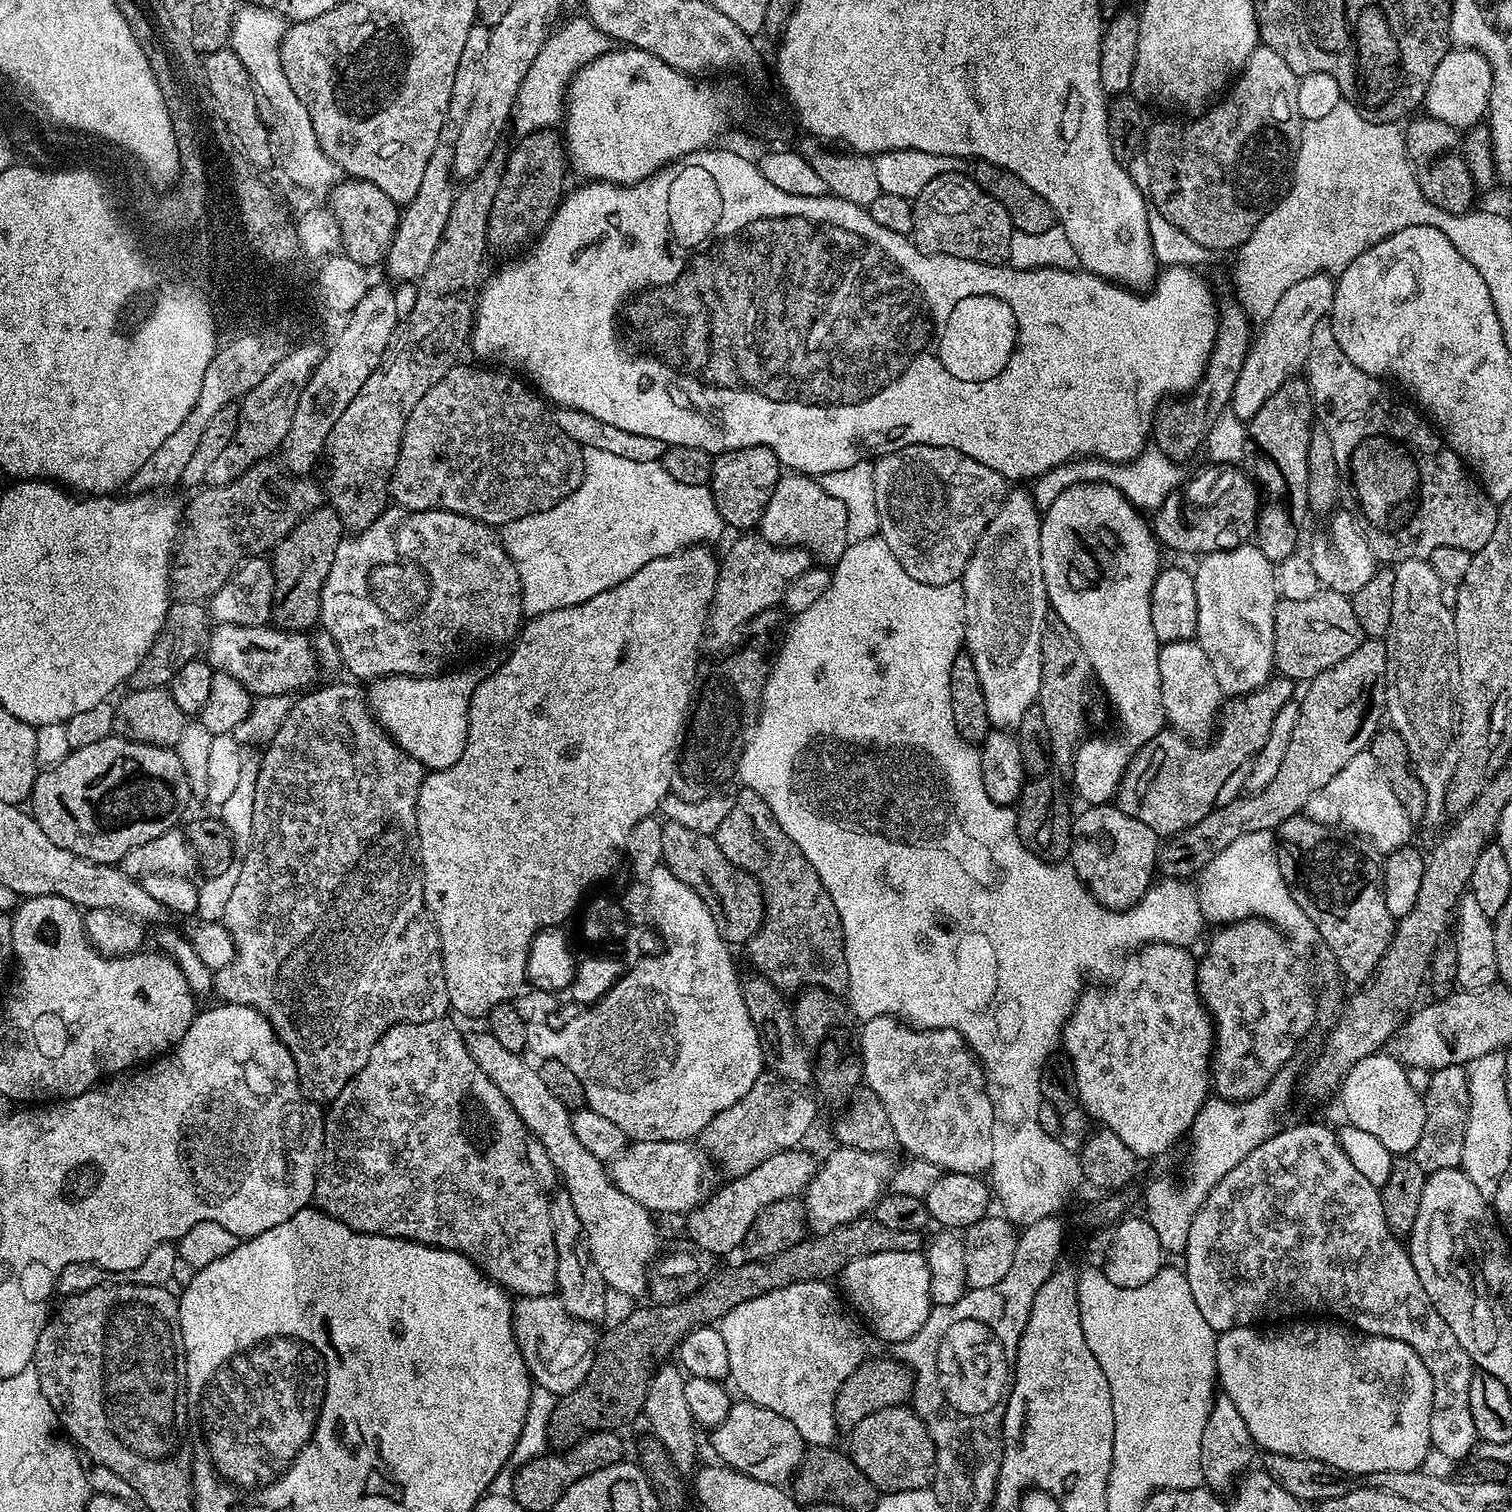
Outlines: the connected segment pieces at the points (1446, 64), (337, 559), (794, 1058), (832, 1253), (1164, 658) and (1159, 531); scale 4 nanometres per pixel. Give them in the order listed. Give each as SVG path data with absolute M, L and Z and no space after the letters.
M1453 47L1444 55L1442 62L1438 62L1434 78L1430 78L1430 86L1424 95L1423 111L1457 130L1477 127L1488 115L1491 85L1490 62L1486 62L1484 55L1469 48Z
M389 506L370 526L359 529L355 534L345 535L334 554L330 574L320 591L319 623L324 624L323 631L336 642L343 667L346 666L354 675L361 676L356 678L364 682L386 676L434 676L443 673L451 665L448 663L458 659L459 656L466 655L468 648L492 648L495 644L506 643L508 639L509 643L519 633L522 627L520 616L524 615L520 575L516 569L516 563L504 548L503 539L498 535L497 529L493 525L483 524L480 520L469 516L439 510L409 512L399 506Z
M748 974L744 978L748 982L746 1010L750 1010L750 1018L760 1035L767 1071L775 1072L793 1085L811 1085L814 1080L814 1056L794 1022L789 997L776 996L776 992L772 992L774 985L765 976Z
M865 1214L858 1220L851 1220L829 1232L809 1235L798 1246L790 1246L790 1250L782 1250L782 1254L774 1254L768 1260L748 1260L744 1264L736 1264L733 1268L724 1268L713 1271L704 1284L693 1296L682 1298L673 1304L649 1303L648 1308L636 1308L625 1320L620 1320L608 1333L599 1337L596 1346L596 1357L590 1366L590 1374L570 1394L559 1397L556 1401L554 1414L550 1414L548 1427L548 1442L553 1449L563 1450L586 1436L596 1432L611 1432L620 1430L623 1424L631 1422L635 1416L639 1417L644 1411L646 1390L650 1386L650 1378L657 1367L669 1359L668 1356L679 1349L680 1343L685 1340L695 1328L715 1325L734 1306L742 1302L750 1302L750 1298L758 1298L770 1290L778 1290L782 1286L790 1286L807 1280L831 1281L831 1276L839 1277L844 1267L854 1258L866 1258L870 1254L890 1254L891 1252L919 1252L922 1248L921 1233L910 1230L893 1230L882 1226L871 1215Z
M1195 639L1175 640L1163 645L1158 654L1158 674L1167 723L1189 738L1204 738L1200 736L1208 731L1211 733L1222 708L1222 693L1202 646Z
M1234 468L1230 470L1229 478L1224 492L1221 492L1221 498L1213 505L1206 518L1198 519L1194 524L1187 525L1180 522L1180 502L1182 504L1182 496L1179 491L1174 491L1163 500L1162 505L1155 509L1152 517L1151 525L1156 539L1163 547L1168 547L1186 554L1194 554L1200 556L1203 554L1217 551L1220 544L1218 540L1223 536L1224 530L1220 527L1220 521L1230 518L1231 524L1234 526L1234 534L1236 540L1240 542L1249 541L1256 531L1256 518L1259 516L1259 507L1261 495L1256 482L1248 475L1248 477L1240 472L1241 469Z

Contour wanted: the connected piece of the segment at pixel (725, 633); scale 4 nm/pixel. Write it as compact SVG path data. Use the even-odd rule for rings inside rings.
M740 534L720 560L716 579L716 593L712 595L712 611L708 613L708 626L703 647L720 648L736 630L749 625L759 612L775 609L786 590L814 560L805 548L779 548L766 542L759 534ZM753 535L753 536L752 536Z

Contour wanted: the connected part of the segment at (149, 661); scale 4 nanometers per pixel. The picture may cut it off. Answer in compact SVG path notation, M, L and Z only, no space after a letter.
M190 600L169 603L166 622L154 638L150 650L146 650L146 658L138 662L138 670L134 670L130 681L131 687L150 690L171 685L174 674L178 674L186 662L197 659L205 651L209 635L210 617L203 603Z

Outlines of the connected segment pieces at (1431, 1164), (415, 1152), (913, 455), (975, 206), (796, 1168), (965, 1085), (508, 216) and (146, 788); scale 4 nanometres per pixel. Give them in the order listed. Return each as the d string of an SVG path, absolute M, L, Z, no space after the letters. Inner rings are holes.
M1455 1064L1435 1069L1428 1080L1428 1089L1423 1089L1425 1122L1422 1126L1422 1138L1418 1138L1418 1146L1410 1156L1427 1174L1438 1170L1460 1168L1462 1162L1462 1146L1468 1121L1470 1106L1470 1090L1468 1089L1467 1067Z
M441 1018L417 1024L395 1024L370 1050L370 1058L350 1082L327 1105L324 1118L324 1151L320 1167L316 1170L316 1185L312 1191L315 1207L327 1216L338 1218L346 1226L366 1234L379 1236L401 1236L403 1240L417 1240L435 1248L449 1248L468 1256L479 1266L489 1280L499 1284L509 1293L521 1296L546 1296L557 1291L556 1251L554 1250L554 1228L548 1213L549 1197L542 1191L530 1170L526 1158L524 1138L526 1129L518 1118L514 1106L498 1090L498 1086L474 1062L465 1037L451 1024L451 1019Z
M902 446L902 450L894 450L874 463L874 502L880 519L878 535L890 546L890 553L898 558L910 578L930 586L955 584L964 575L978 538L994 514L998 514L1005 495L1006 481L998 470L990 470L990 466L982 466L982 462L974 462L974 458L946 446Z
M949 174L934 178L912 200L914 226L910 237L929 256L966 258L970 262L1004 264L1010 254L1013 226L1010 214L983 192L967 175Z
M795 1148L784 1150L766 1158L754 1170L741 1176L733 1176L716 1193L709 1195L691 1212L687 1213L688 1236L693 1240L699 1251L707 1252L719 1258L727 1252L732 1252L741 1247L750 1230L754 1226L754 1218L779 1200L789 1200L799 1197L813 1178L818 1167L818 1160L806 1153L803 1149Z
M875 1016L863 1021L861 1030L858 1032L858 1051L860 1053L860 1064L864 1068L862 1077L863 1083L886 1106L886 1114L890 1114L890 1122L894 1125L897 1145L905 1148L909 1157L920 1157L926 1162L932 1162L944 1172L957 1172L958 1174L970 1174L971 1176L983 1177L992 1167L994 1158L994 1106L990 1106L988 1097L988 1083L984 1080L984 1067L969 1048L968 1043L958 1034L949 1028L917 1028L895 1016Z
M543 128L529 136L520 136L517 141L508 152L502 182L498 182L498 194L494 194L494 206L490 206L488 223L489 245L504 252L510 251L515 244L531 245L547 228L566 195L564 175L570 172L566 145L559 131Z
M113 734L102 738L102 742L94 742L91 746L75 749L69 752L66 758L62 758L62 762L45 767L37 775L32 787L30 814L38 822L38 826L42 826L42 834L46 834L46 838L50 838L50 842L54 842L54 846L62 846L62 850L70 850L70 854L78 854L90 862L116 866L123 861L126 854L130 854L130 850L134 850L134 846L142 846L142 842L150 842L150 838L158 838L158 834L166 834L166 830L177 827L181 823L180 815L188 808L188 800L192 799L192 787L186 778L186 770L182 768L182 762L178 758L175 748L159 748L153 744L139 744Z

